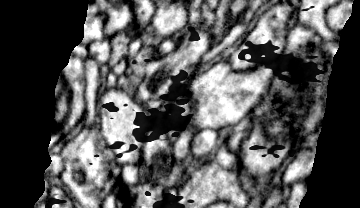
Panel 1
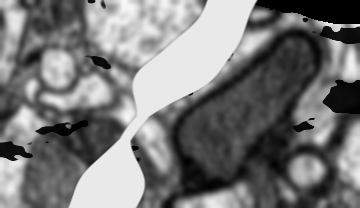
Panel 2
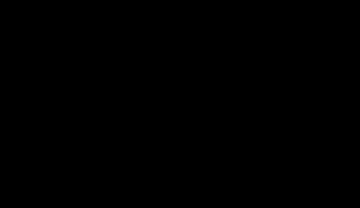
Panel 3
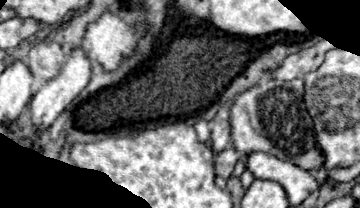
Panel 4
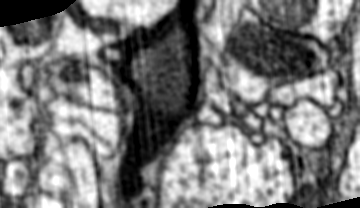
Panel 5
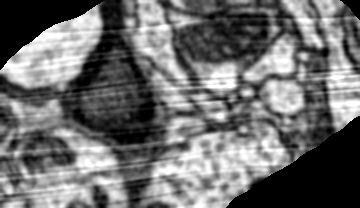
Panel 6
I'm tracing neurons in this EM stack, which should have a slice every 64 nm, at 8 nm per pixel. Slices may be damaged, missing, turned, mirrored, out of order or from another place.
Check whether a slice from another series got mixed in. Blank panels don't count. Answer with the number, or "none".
1

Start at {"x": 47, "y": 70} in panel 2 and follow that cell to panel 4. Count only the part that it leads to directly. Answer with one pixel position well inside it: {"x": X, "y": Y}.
{"x": 263, "y": 204}

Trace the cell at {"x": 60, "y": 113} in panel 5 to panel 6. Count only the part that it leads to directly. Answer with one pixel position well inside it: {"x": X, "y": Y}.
{"x": 113, "y": 192}

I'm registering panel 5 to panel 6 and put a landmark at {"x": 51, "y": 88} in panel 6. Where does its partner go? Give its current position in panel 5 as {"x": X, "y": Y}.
{"x": 113, "y": 19}

